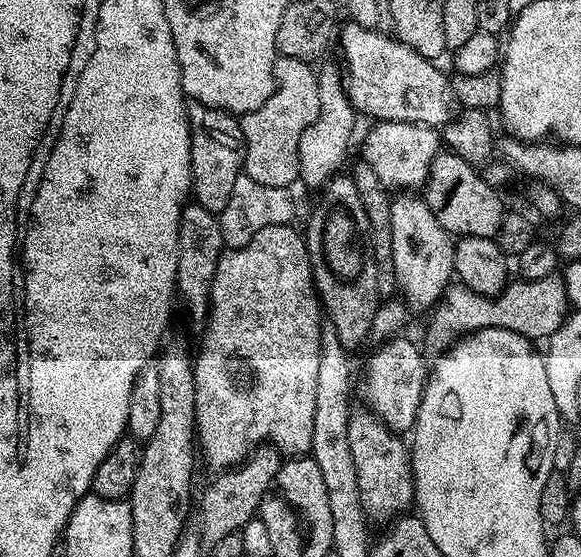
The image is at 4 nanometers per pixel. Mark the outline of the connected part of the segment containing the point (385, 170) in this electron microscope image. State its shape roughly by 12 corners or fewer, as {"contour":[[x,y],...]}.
{"contour":[[379,121],[362,162],[388,189],[422,188],[440,132]]}

